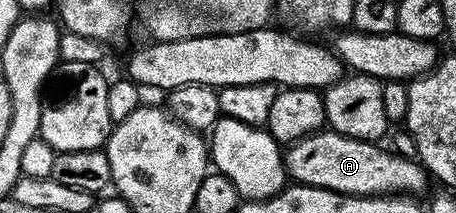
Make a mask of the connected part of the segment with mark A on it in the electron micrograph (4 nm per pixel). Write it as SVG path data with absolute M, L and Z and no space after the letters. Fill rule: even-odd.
M323 128L285 147L286 173L299 186L315 186L337 194L390 196L395 192L405 192L410 196L422 196L418 194L426 190L426 167L413 157L401 158L380 147L378 142L356 140Z

